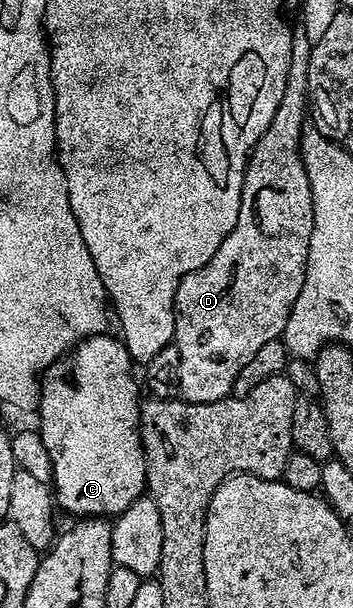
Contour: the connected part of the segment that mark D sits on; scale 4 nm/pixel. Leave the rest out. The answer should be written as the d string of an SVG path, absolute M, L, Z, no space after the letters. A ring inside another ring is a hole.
M302 25L296 26L291 33L291 56L289 57L289 73L285 81L285 93L281 95L281 105L277 105L277 113L273 113L273 121L269 121L269 129L265 129L265 133L261 133L261 137L257 141L257 145L251 150L251 155L247 158L247 172L243 178L243 188L241 189L241 209L237 213L237 225L233 225L233 229L221 241L221 245L217 249L217 253L213 253L213 257L209 257L209 261L205 261L205 265L201 265L201 269L197 269L193 273L189 273L177 285L177 293L175 294L175 338L173 346L177 349L177 353L181 357L181 385L179 386L179 395L186 399L188 403L212 403L218 399L226 399L235 390L235 382L241 373L241 369L245 369L245 365L249 365L249 361L253 361L253 356L257 353L257 349L262 349L263 346L269 345L269 341L279 339L282 336L285 325L289 321L289 313L293 302L293 283L291 287L291 271L300 270L301 267L301 241L305 241L313 233L313 193L309 189L309 177L305 173L305 165L303 164L303 154L299 151L299 141L305 130L305 122L309 117L309 96L307 94L307 78L309 77L309 57L311 56L312 41L306 35Z

